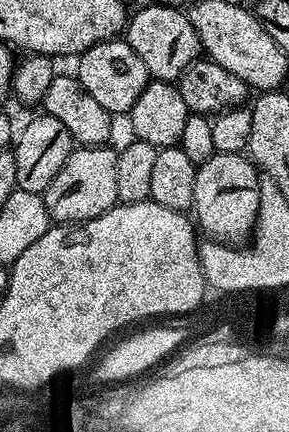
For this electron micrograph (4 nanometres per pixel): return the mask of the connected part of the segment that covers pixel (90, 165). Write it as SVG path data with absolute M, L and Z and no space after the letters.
M82 146L73 149L71 156L62 164L58 176L43 192L43 200L48 209L48 217L56 224L89 222L94 216L102 216L118 202L118 183L114 176L116 167L115 149L103 146Z

